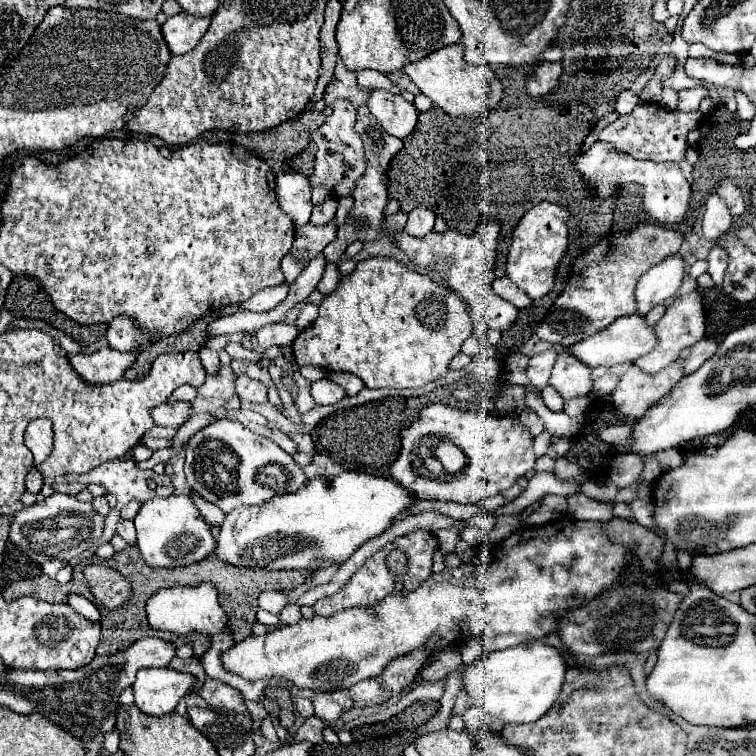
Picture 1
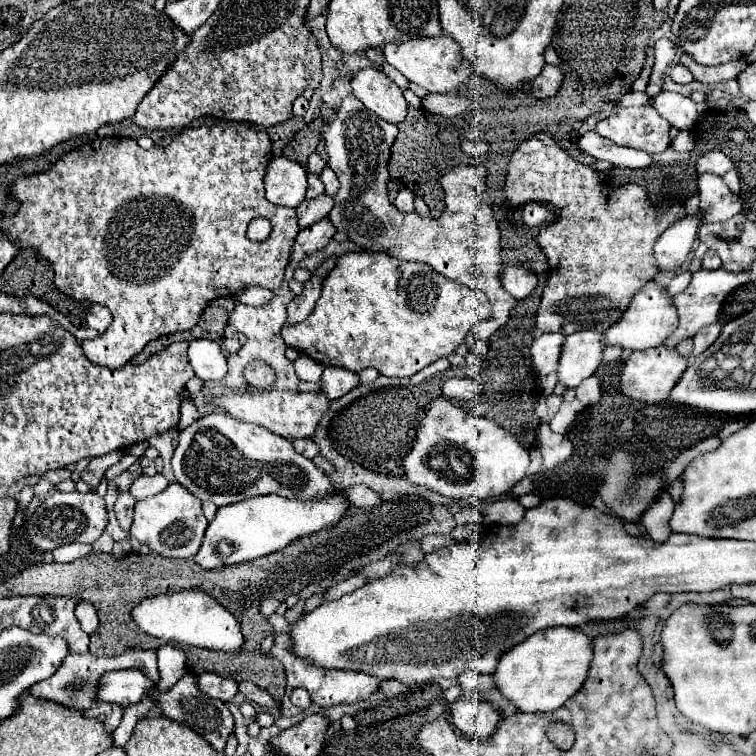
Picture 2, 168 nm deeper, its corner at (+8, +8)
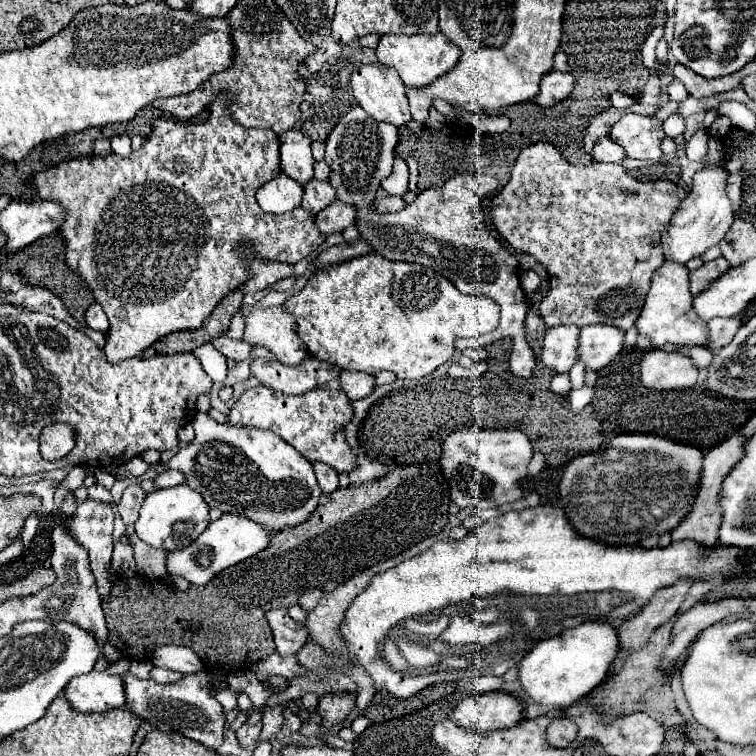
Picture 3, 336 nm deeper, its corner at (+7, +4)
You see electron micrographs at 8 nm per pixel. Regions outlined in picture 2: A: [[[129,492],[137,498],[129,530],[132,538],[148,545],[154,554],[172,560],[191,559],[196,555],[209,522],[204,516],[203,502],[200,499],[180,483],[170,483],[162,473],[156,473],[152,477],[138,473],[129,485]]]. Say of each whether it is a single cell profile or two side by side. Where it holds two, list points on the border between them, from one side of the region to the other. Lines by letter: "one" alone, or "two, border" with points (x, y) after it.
A: two, border (170, 484), (154, 495), (137, 500)

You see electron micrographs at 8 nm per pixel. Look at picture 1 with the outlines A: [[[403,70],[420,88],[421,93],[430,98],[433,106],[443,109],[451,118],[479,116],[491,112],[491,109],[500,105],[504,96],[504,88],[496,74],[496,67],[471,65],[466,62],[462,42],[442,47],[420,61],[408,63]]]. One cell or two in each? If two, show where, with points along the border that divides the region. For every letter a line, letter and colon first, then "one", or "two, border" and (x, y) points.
A: one

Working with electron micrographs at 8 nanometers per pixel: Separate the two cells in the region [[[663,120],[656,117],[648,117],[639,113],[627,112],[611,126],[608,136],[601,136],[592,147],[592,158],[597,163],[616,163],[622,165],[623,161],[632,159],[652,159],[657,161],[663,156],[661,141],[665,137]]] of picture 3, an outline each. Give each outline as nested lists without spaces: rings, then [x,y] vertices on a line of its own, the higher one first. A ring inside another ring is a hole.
[[[627,112],[611,126],[608,136],[625,151],[627,158],[652,159],[663,156],[661,141],[665,137],[663,120]]]
[[[601,136],[592,147],[592,158],[597,163],[616,163],[622,165],[627,155],[621,146],[612,141],[609,136]]]

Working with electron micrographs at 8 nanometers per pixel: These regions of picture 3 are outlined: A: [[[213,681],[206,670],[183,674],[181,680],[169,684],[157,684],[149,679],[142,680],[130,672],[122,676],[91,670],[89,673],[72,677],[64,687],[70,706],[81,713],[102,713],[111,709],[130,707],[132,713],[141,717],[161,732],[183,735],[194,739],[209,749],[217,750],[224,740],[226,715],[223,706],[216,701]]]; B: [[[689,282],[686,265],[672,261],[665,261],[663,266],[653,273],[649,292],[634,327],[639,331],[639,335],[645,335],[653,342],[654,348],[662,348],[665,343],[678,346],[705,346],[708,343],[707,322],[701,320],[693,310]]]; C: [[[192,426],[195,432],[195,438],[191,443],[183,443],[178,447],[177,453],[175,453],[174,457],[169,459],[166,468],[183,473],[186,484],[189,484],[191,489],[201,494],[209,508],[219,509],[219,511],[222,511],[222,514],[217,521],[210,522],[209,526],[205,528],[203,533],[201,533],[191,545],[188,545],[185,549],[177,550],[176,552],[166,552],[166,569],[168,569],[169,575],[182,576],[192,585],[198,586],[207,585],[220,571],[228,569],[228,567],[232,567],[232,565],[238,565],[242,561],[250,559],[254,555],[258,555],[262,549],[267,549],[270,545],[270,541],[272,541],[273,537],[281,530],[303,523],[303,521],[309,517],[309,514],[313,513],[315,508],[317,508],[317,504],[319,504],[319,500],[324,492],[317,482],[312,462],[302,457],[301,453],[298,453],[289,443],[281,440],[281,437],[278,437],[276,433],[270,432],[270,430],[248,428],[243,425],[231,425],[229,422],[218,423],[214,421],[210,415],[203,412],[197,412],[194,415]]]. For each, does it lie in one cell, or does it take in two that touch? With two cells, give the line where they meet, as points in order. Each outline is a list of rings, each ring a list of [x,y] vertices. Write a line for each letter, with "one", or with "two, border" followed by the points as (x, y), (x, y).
A: two, border (121, 676), (125, 704), (127, 706)
B: one
C: two, border (222, 513), (231, 512), (248, 516), (269, 529), (278, 531)

